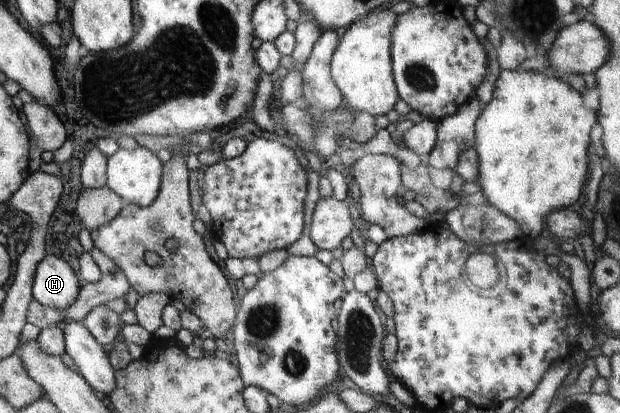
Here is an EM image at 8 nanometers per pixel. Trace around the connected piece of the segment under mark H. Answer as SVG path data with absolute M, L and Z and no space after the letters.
M46 255L37 262L31 286L33 299L41 305L62 310L75 302L83 289L68 261L62 257Z

